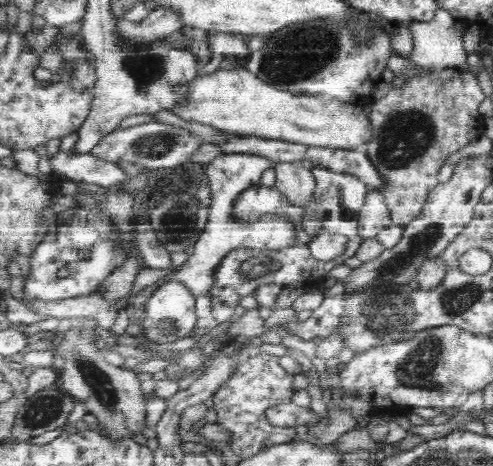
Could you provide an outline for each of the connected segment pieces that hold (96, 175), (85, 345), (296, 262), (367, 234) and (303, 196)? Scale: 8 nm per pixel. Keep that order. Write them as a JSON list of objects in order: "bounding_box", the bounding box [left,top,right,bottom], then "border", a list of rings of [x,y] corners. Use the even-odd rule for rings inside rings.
[{"bounding_box":[51,151,128,187],"border":[[[60,151],[51,158],[52,172],[64,176],[68,181],[92,182],[109,187],[120,182],[127,182],[128,175],[118,165],[106,161],[92,152]]]},{"bounding_box":[14,316,146,439],"border":[[[76,316],[65,319],[46,319],[31,325],[16,323],[14,328],[30,335],[42,331],[54,331],[58,335],[56,353],[62,357],[63,367],[59,382],[64,391],[81,401],[87,410],[98,419],[100,426],[105,428],[108,437],[122,439],[139,434],[145,428],[146,406],[140,380],[128,369],[116,367],[106,362],[105,352],[100,351],[96,342],[105,335],[100,334],[98,321],[93,316]]]},{"bounding_box":[211,230,316,307],"border":[[[300,230],[300,240],[290,248],[279,251],[265,251],[258,249],[241,248],[228,253],[217,272],[217,281],[211,290],[212,296],[225,300],[235,307],[240,295],[253,294],[257,286],[262,283],[276,283],[286,285],[306,280],[311,272],[316,270],[316,260],[311,255],[309,242],[316,235],[307,234]]]},{"bounding_box":[356,191,392,242],"border":[[[369,191],[359,213],[359,227],[356,235],[360,242],[376,239],[383,228],[389,227],[392,224],[390,212],[382,193]]]},{"bounding_box":[275,162,317,208],"border":[[[301,162],[280,163],[275,168],[275,187],[287,198],[292,208],[304,207],[315,193],[317,180],[312,171],[304,169]]]}]

